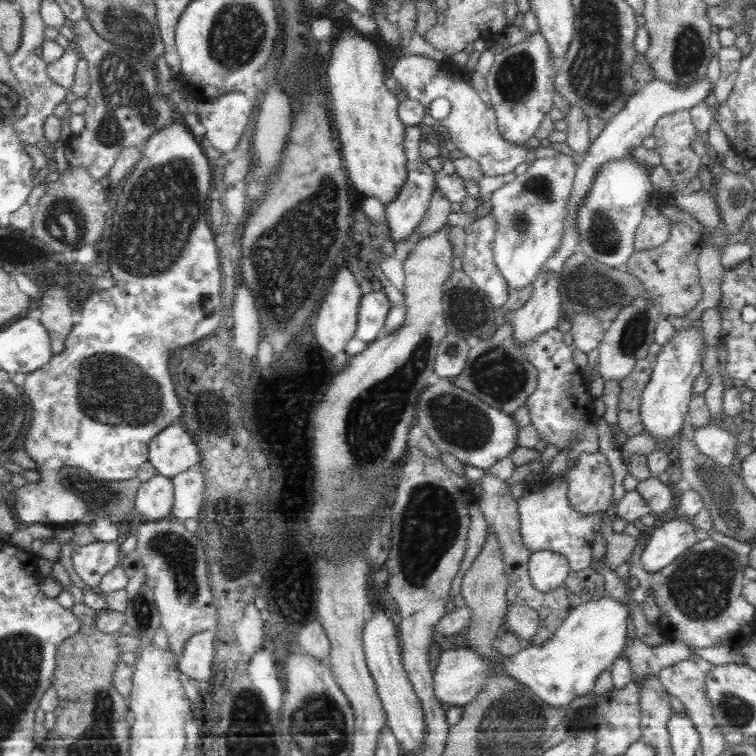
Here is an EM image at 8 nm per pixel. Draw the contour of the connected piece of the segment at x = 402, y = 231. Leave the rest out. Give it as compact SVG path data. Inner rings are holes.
M426 160L407 172L404 187L398 198L385 206L390 236L394 243L410 242L412 233L421 224L437 190L436 174Z

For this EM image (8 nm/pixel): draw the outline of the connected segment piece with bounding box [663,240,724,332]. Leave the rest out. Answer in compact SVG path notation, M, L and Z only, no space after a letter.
M708 240L702 242L697 262L702 290L700 302L690 312L686 312L684 316L663 316L663 318L670 321L677 332L687 327L689 325L688 322L699 321L704 310L719 306L721 301L721 273L724 271L720 257L720 248L712 246Z

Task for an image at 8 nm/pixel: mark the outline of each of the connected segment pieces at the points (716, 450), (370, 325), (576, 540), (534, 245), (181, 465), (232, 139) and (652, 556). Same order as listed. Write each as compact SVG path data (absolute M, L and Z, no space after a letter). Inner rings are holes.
M712 422L702 429L691 429L689 433L702 454L725 467L733 464L739 443L730 432Z
M370 292L361 297L355 332L358 340L372 342L384 329L390 301L384 292Z
M558 479L547 480L540 485L526 485L517 500L519 531L522 540L531 552L550 550L565 556L572 571L586 570L592 562L594 532L602 528L599 515L584 516L572 509L568 502L566 484L556 486Z
M557 154L552 160L534 160L523 176L503 185L492 194L485 211L497 223L493 253L496 266L510 290L530 285L542 265L554 255L562 235L565 209L570 197L577 165L568 154Z
M178 422L172 423L154 436L149 442L148 462L154 466L158 475L172 478L174 475L186 472L190 468L195 468L200 462L200 452L195 446L194 440L184 432L184 428L176 426Z
M234 91L193 105L205 126L205 138L219 152L235 150L246 127L253 121L255 107L242 92Z
M672 514L664 518L662 526L651 530L640 556L642 568L650 573L658 572L672 564L698 541L693 525L685 518Z

